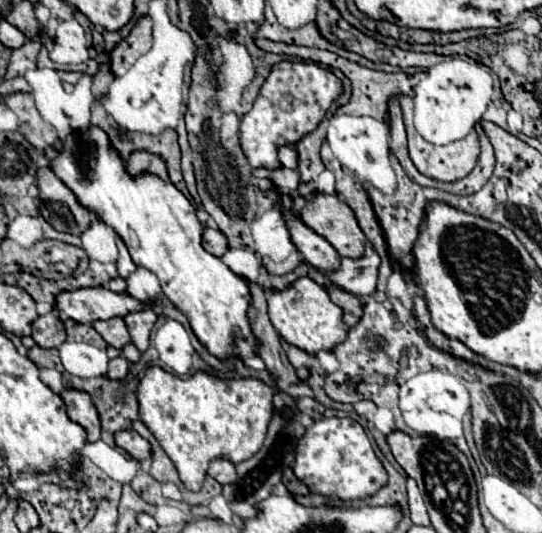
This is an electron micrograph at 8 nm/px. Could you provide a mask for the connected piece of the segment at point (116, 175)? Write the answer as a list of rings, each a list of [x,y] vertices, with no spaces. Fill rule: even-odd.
[[[90,125],[82,133],[74,131],[68,135],[62,141],[62,149],[50,161],[50,169],[72,189],[82,207],[114,229],[126,243],[132,261],[158,277],[162,293],[188,317],[196,337],[212,355],[222,359],[230,355],[246,359],[256,353],[258,339],[254,339],[246,317],[250,289],[222,259],[204,251],[204,227],[196,217],[194,205],[182,191],[148,171],[136,177],[130,175],[126,161],[110,145],[108,135],[96,125]],[[232,327],[240,327],[240,339],[232,339]]]

